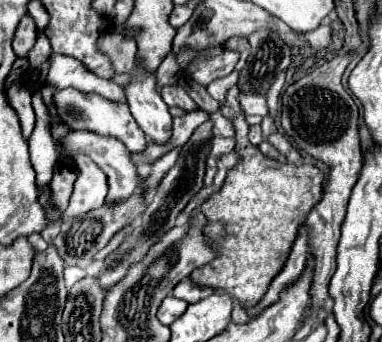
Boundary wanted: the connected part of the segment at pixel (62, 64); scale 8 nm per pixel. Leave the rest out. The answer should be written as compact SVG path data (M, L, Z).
M51 54L49 60L51 60L51 68L49 68L47 84L51 84L53 88L77 88L81 92L97 92L105 98L126 102L121 86L113 84L111 80L97 78L81 62L63 54Z

